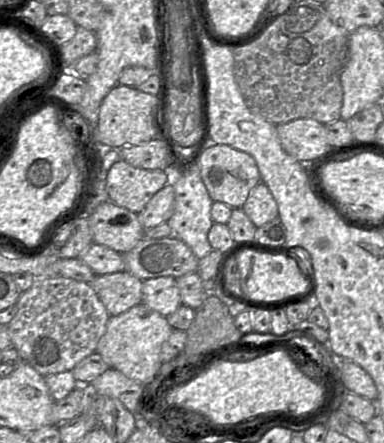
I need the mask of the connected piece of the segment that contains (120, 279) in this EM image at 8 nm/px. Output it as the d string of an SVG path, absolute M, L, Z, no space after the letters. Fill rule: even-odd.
M127 271L95 275L89 284L110 316L118 316L143 301L143 281Z

